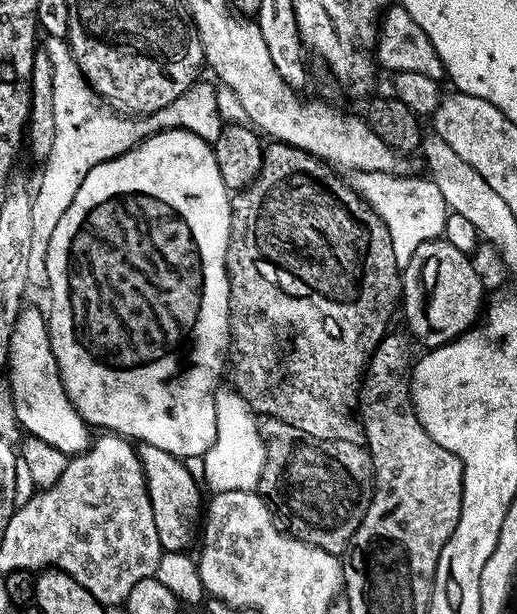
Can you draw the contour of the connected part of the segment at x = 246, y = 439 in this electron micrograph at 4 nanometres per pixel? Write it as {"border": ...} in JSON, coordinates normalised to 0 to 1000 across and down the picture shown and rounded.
{"border":[[[453,658],[439,671],[435,666],[427,673],[418,713],[393,743],[397,787],[406,787],[414,801],[441,798],[489,801],[503,785],[513,744],[515,718],[503,684],[499,691],[489,668],[480,660]]]}

